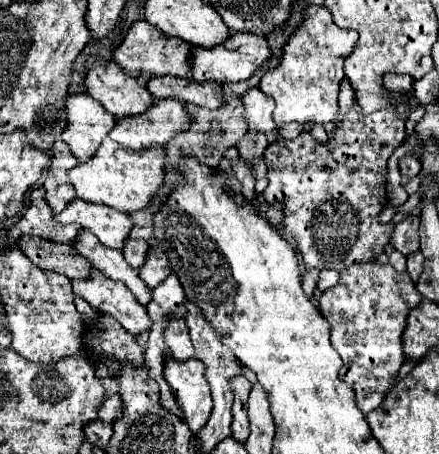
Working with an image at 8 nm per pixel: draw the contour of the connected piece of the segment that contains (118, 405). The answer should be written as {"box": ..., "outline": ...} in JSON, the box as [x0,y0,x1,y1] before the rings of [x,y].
{"box":[98,397,122,423],"outline":[[[110,397],[106,399],[100,409],[98,409],[98,417],[106,423],[112,423],[112,421],[118,421],[122,417],[122,399],[120,397]]]}

